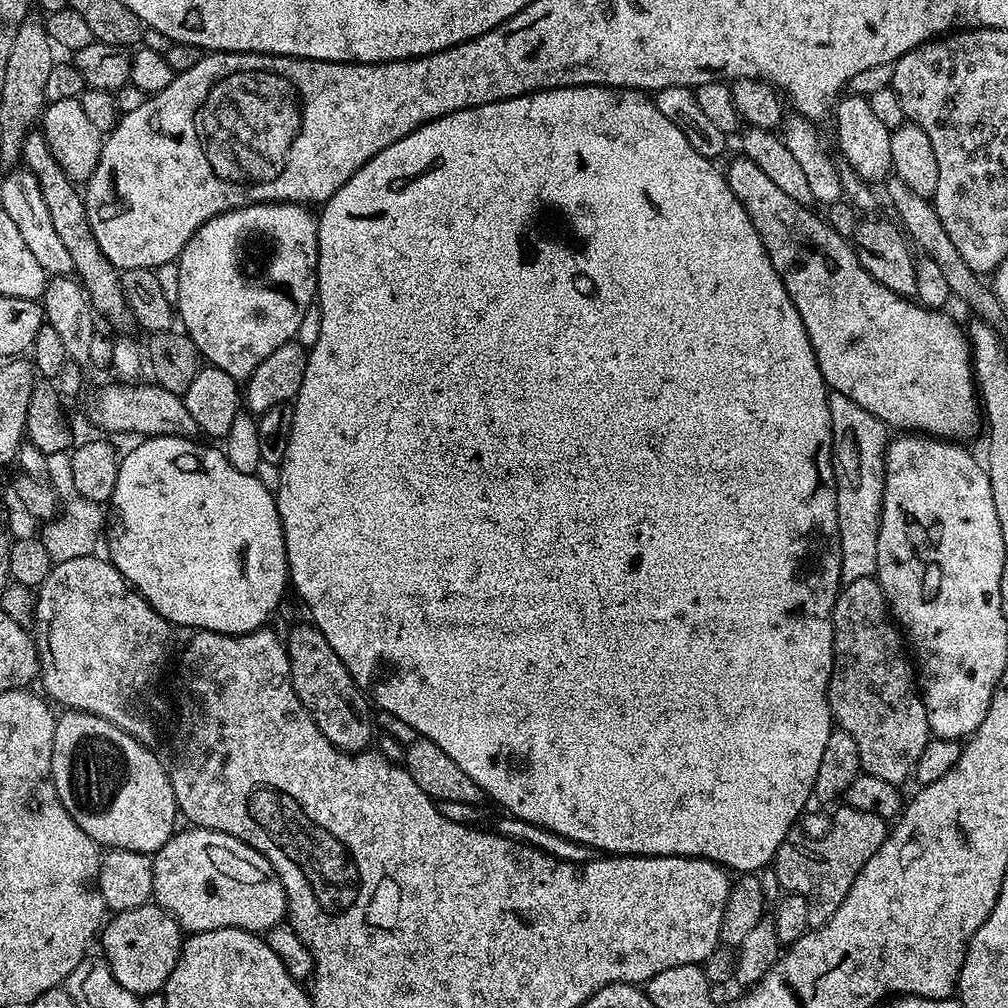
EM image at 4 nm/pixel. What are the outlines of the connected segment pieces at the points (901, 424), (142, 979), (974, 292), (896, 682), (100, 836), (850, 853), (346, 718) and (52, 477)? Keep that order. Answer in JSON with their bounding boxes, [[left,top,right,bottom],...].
[[726,154,980,442],[98,902,181,998],[886,178,1006,325],[828,576,930,786],[52,710,178,854],[774,806,889,928],[285,622,374,754],[38,451,104,564]]

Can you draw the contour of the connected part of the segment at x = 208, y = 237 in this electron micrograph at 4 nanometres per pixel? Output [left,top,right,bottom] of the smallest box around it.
[174,202,318,374]

